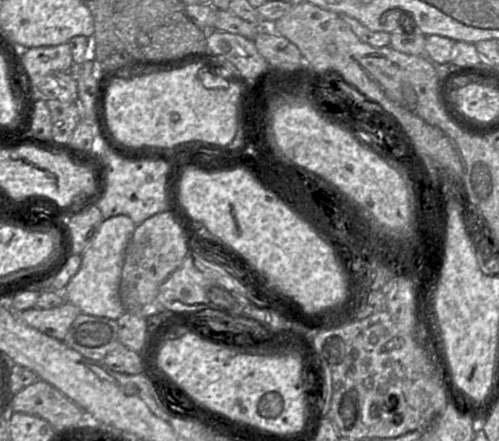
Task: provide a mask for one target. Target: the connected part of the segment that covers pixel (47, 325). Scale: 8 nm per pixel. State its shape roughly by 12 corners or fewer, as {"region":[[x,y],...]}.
{"region":[[65,301],[16,313],[28,326],[63,341],[82,312]]}

